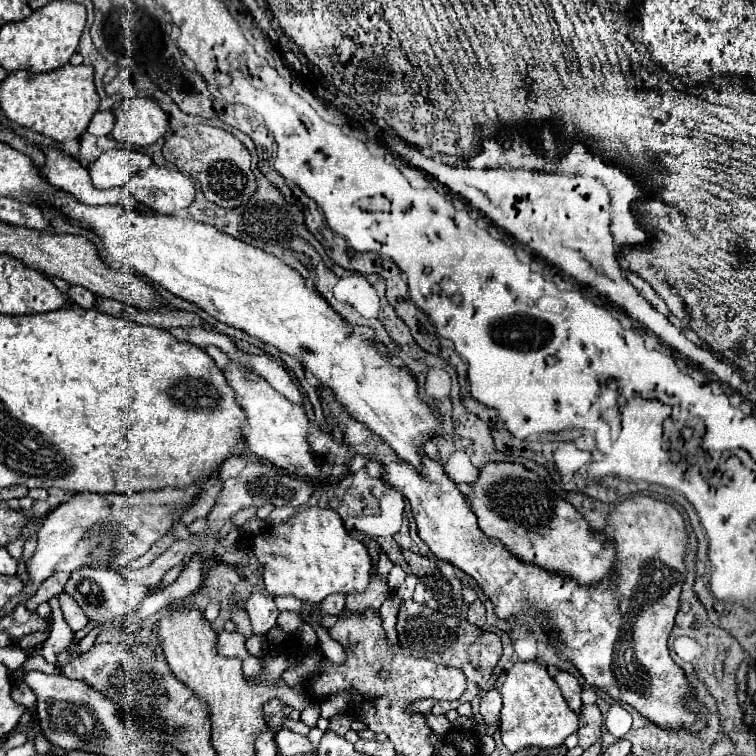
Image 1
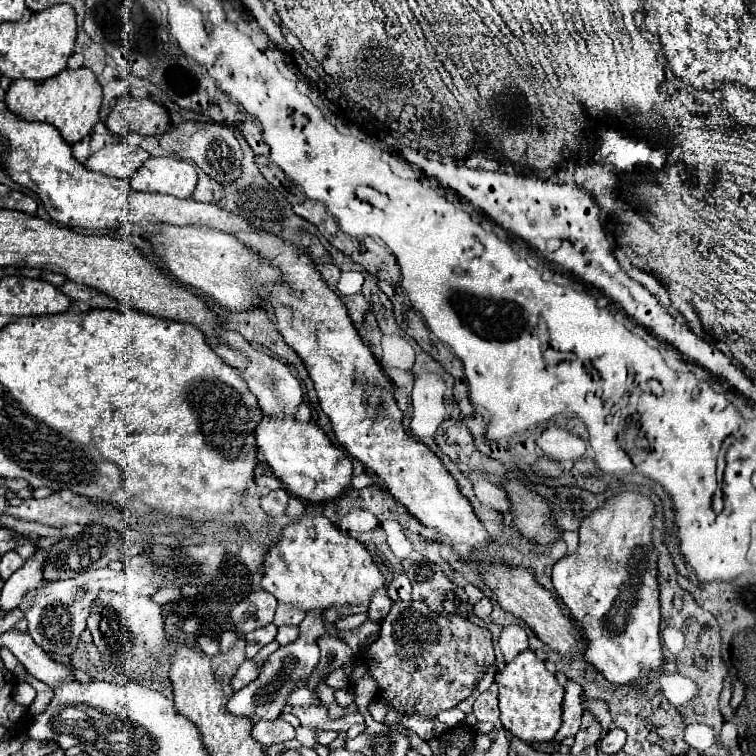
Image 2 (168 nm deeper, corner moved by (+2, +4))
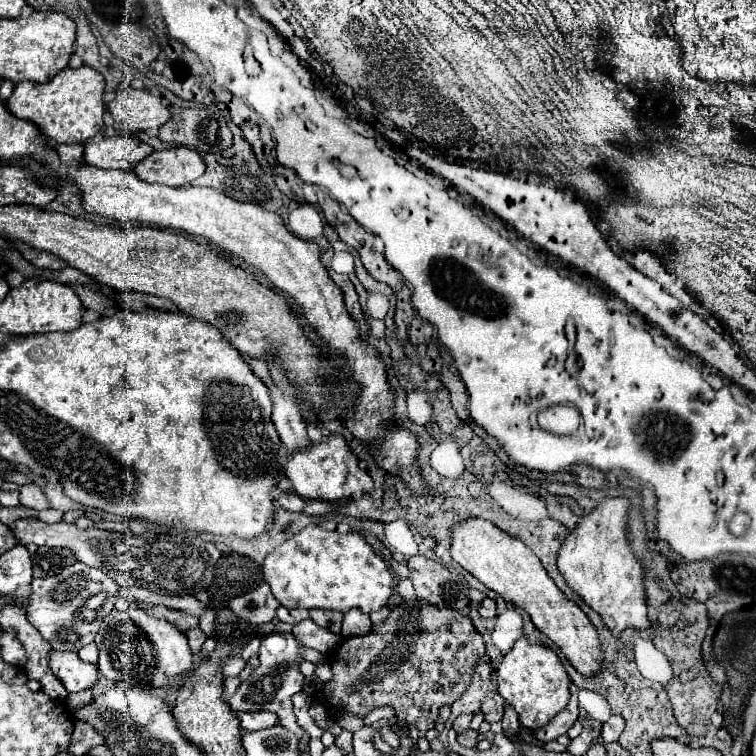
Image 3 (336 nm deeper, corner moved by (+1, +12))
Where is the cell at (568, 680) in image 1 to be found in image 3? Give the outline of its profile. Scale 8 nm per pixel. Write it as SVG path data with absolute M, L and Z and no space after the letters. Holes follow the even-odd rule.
M571 688L571 698L569 704L563 712L559 712L547 726L539 728L535 732L535 736L541 742L549 742L549 740L557 740L557 736L567 734L567 730L575 724L575 720L579 718L579 708L577 708L577 688Z

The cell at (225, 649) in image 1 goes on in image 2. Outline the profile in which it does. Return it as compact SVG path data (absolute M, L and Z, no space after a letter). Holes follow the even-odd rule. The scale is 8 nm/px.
M198 636L198 638L196 638L196 644L198 644L198 648L200 648L204 654L208 654L208 656L214 656L214 654L220 652L218 640L214 640L214 638L210 638L210 636Z

